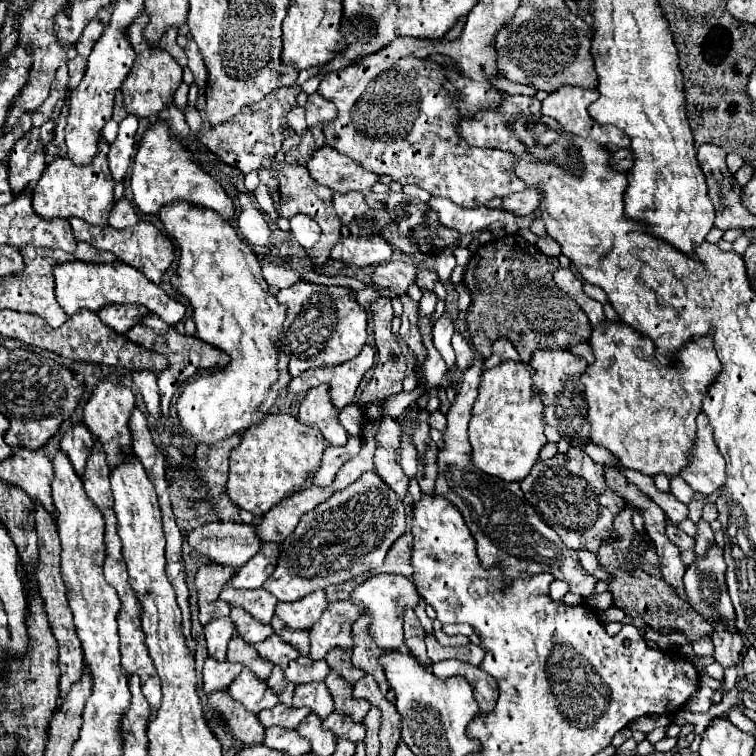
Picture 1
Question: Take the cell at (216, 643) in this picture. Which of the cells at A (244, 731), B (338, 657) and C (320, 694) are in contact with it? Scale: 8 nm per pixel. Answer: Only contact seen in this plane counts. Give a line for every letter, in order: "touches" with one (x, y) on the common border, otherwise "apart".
A: apart
B: apart
C: apart

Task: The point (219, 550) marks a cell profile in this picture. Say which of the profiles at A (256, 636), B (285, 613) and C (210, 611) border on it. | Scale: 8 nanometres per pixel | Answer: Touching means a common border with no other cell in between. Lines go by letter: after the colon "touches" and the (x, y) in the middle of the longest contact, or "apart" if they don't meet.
A: apart
B: apart
C: touches (222, 565)

